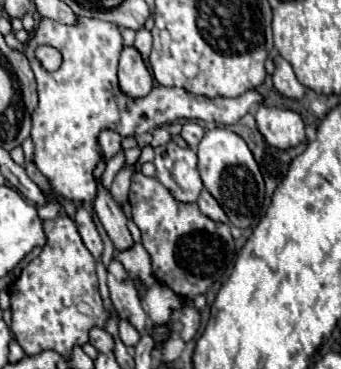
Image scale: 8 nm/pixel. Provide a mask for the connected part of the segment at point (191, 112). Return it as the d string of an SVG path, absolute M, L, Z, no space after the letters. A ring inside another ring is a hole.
M41 18L37 30L27 42L25 54L35 75L39 104L33 110L31 138L35 144L33 162L39 172L49 180L51 188L65 200L75 204L91 204L97 196L97 180L93 170L100 160L97 138L103 130L115 130L121 136L139 136L153 132L163 124L171 124L177 118L203 120L217 124L235 124L243 118L253 104L261 104L261 94L249 90L237 98L209 98L193 96L179 88L155 86L145 98L129 98L117 80L117 62L121 54L121 28L103 20L77 18L75 24L59 24L49 18ZM49 44L63 54L63 64L57 72L47 72L35 60L35 46Z

